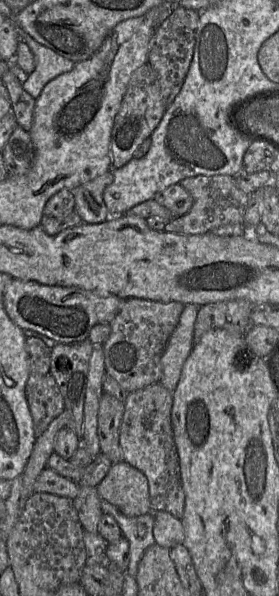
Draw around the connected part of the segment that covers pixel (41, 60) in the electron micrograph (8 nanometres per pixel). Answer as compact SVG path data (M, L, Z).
M20 32L20 40L30 47L35 58L35 69L22 86L28 94L37 99L49 81L63 73L70 72L75 63L39 44L25 33Z

